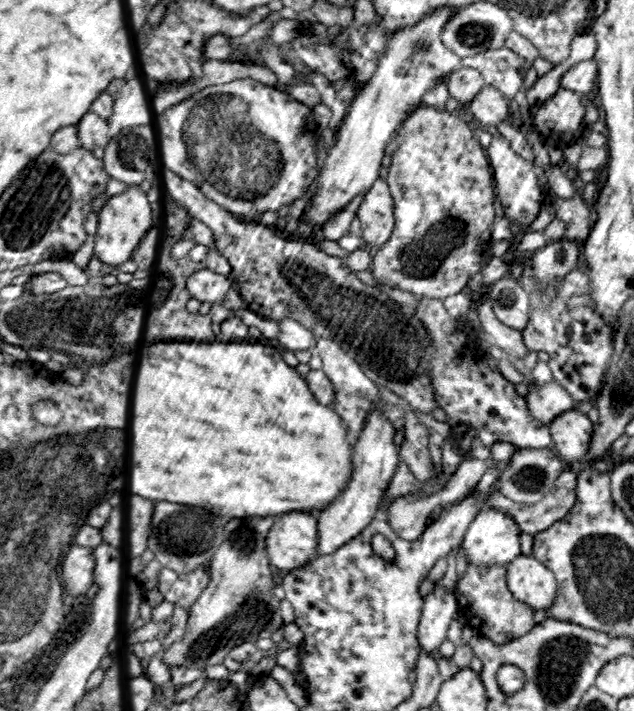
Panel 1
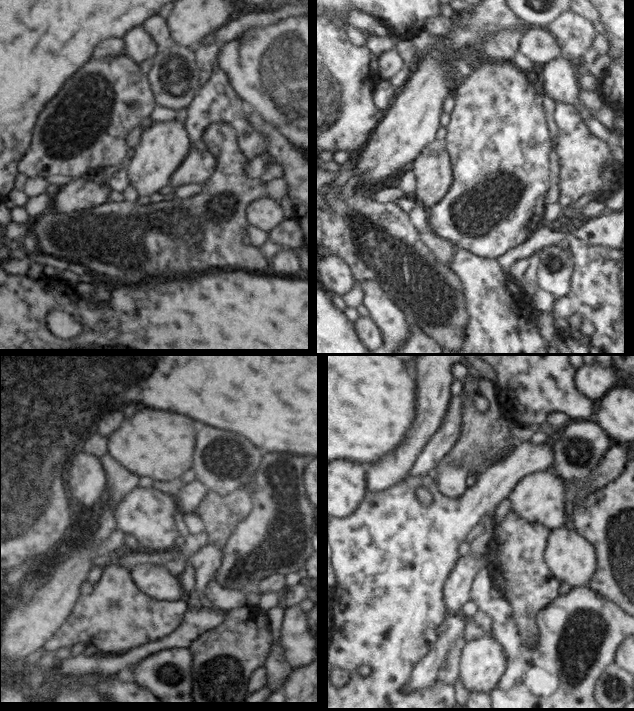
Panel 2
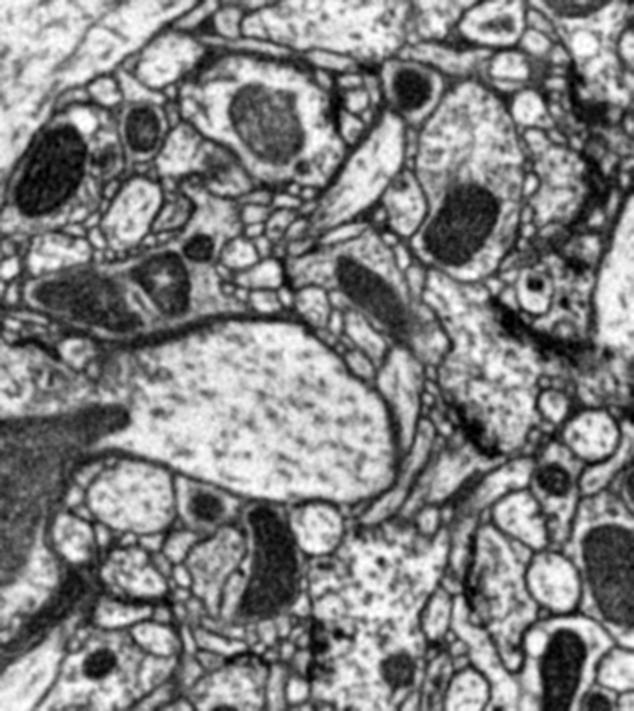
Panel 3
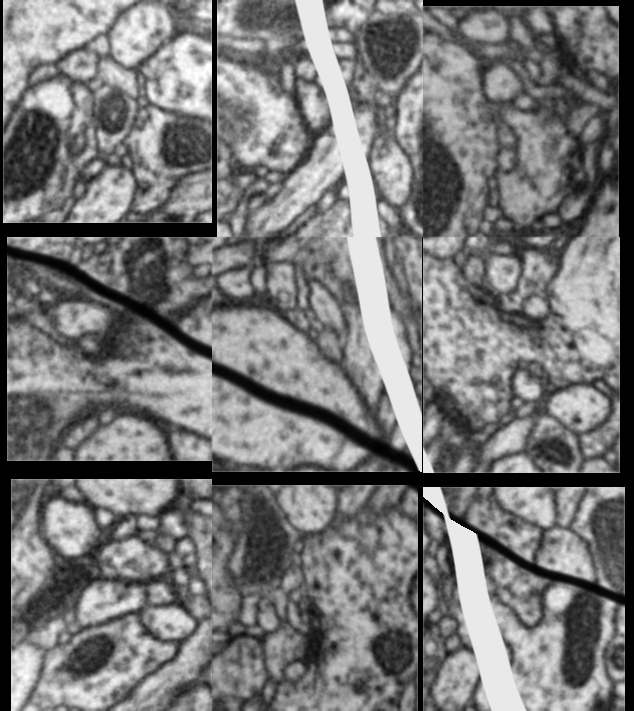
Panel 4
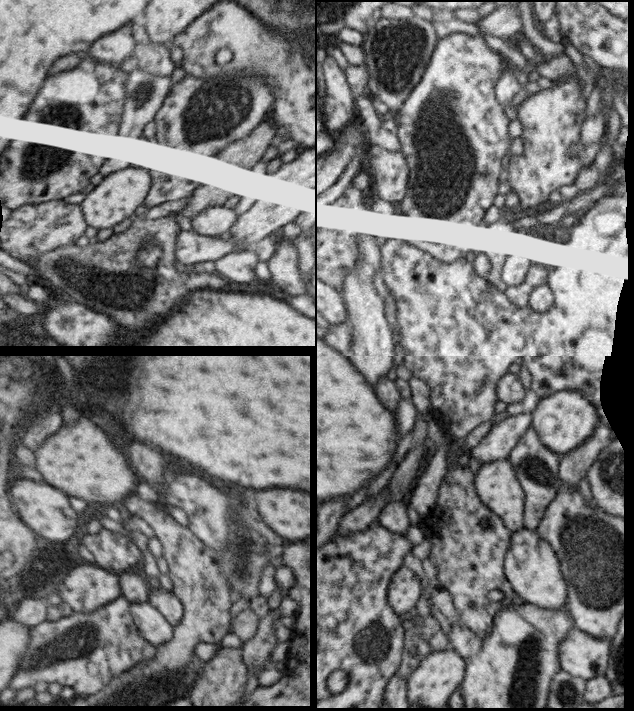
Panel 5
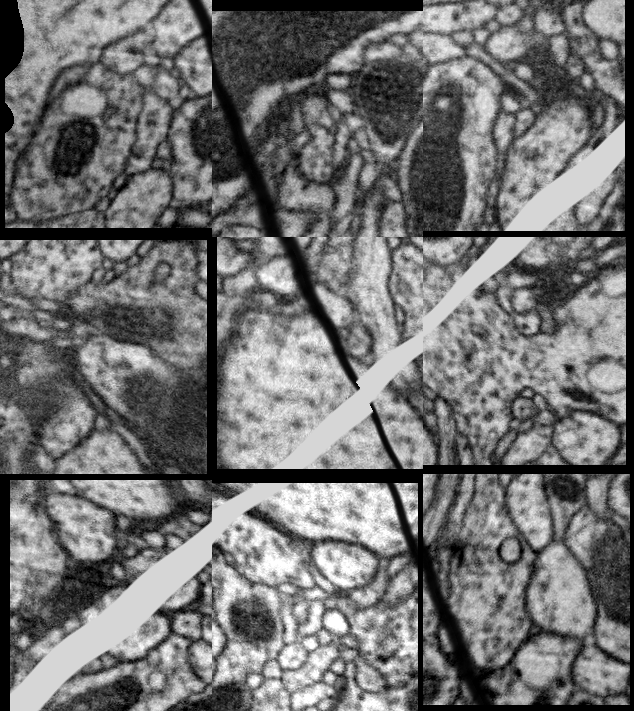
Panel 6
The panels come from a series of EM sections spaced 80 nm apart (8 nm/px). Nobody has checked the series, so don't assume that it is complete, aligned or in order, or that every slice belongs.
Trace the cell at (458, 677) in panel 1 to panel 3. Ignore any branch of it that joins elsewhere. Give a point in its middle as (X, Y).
(467, 692)

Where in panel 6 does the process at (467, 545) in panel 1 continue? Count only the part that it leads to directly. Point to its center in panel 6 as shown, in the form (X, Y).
(526, 502)

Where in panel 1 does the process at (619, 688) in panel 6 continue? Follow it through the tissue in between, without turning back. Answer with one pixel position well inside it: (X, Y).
(618, 678)

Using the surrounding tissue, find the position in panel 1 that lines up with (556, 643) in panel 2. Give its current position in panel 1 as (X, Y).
(532, 676)

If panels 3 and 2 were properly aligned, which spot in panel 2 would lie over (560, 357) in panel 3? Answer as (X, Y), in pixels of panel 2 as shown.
(575, 338)

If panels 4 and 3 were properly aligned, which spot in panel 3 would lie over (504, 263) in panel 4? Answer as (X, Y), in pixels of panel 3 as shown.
(536, 281)

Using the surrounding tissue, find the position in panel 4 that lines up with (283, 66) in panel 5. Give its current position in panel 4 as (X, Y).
(248, 109)

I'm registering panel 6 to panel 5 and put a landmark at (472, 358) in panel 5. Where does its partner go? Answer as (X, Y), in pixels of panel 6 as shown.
(488, 379)

